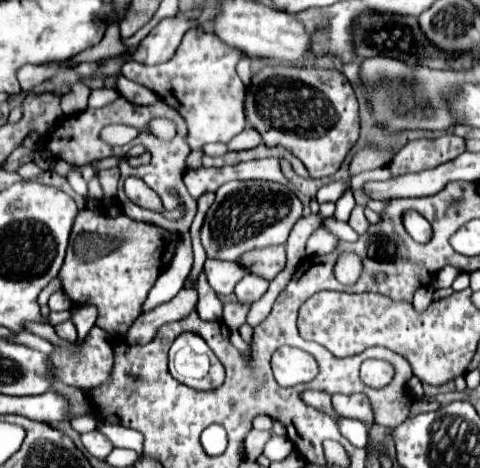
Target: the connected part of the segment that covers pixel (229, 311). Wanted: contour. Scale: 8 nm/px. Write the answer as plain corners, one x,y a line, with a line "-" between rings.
226,300
224,302
224,324
228,328
240,328
246,322
246,314
250,310
248,302
238,302
238,300

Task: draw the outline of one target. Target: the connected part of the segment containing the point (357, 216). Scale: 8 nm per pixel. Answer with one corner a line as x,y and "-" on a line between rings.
356,205
349,217
348,224
360,235
367,231
370,223
366,219
364,207

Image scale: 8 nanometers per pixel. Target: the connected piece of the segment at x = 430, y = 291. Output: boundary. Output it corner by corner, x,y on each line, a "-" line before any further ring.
422,286
422,288
418,288
416,294
414,294
414,300
412,300
414,308
416,308
416,310
424,310
424,308
432,302
432,296
434,296
434,288
432,288
432,286

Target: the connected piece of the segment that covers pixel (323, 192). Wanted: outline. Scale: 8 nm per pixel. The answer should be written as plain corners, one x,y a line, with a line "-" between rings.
334,180
334,182
330,182
330,184
326,184
326,186
322,186
322,188
318,190
316,200
318,200
318,204
324,204
324,202
336,202
336,200
346,192
346,188
348,188
346,182

